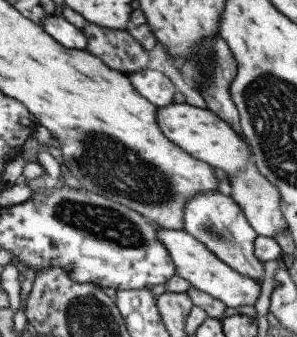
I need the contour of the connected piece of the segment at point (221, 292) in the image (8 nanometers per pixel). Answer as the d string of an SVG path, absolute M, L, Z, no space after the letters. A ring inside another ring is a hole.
M153 221L149 222L157 226L157 239L168 251L174 265L175 274L188 281L191 287L221 301L226 307L254 305L254 301L259 295L259 283L249 279L247 275L239 275L236 271L233 271L233 268L217 259L212 251L209 251L202 243L193 239L192 235L185 233L183 230L168 230Z

